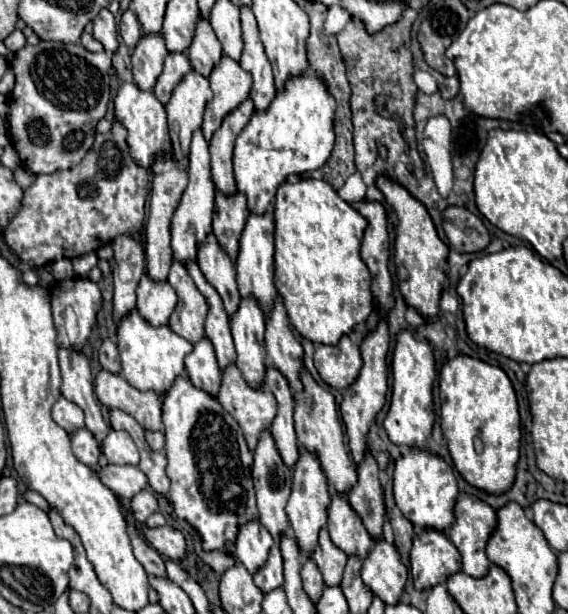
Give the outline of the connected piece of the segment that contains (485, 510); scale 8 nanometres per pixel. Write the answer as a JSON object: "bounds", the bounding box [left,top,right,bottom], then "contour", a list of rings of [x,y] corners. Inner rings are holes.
{"bounds":[448,495,498,579],"contour":[[[460,495],[458,501],[456,501],[456,507],[454,507],[454,515],[456,515],[456,523],[448,529],[448,537],[462,555],[462,571],[470,577],[480,579],[490,569],[490,561],[488,561],[484,549],[486,549],[486,543],[488,543],[490,535],[496,529],[496,521],[498,521],[496,511],[474,495]]]}

